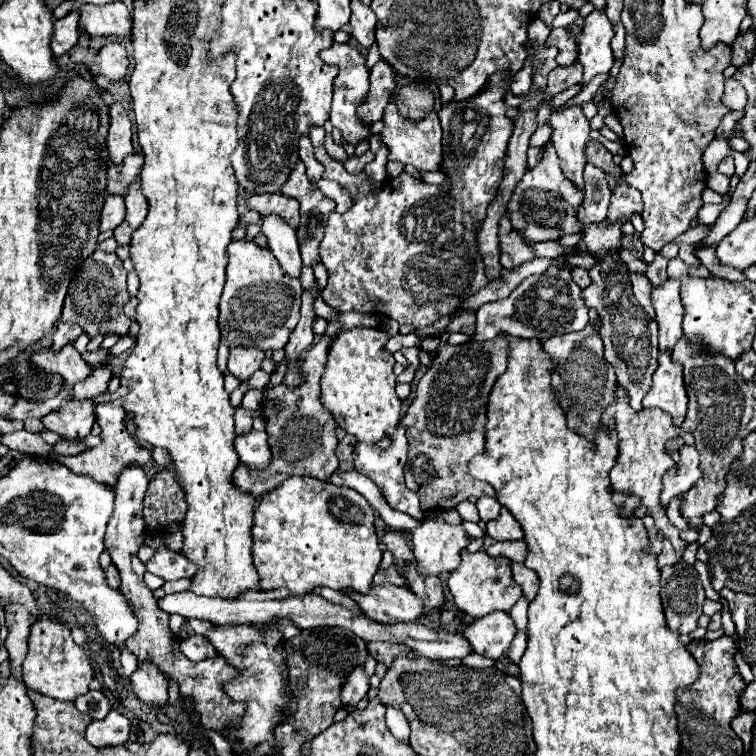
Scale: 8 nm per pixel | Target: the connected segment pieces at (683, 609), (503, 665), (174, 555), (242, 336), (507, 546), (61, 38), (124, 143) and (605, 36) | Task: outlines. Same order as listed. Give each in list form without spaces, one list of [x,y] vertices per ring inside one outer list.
[[[683,560],[661,570],[661,600],[665,602],[667,626],[673,632],[689,634],[697,628],[705,592],[699,574]]]
[[[491,612],[475,620],[467,628],[465,638],[469,640],[471,648],[477,654],[491,658],[501,672],[521,678],[519,666],[509,660],[509,646],[515,634],[517,634],[517,626],[511,620],[509,612]]]
[[[159,546],[155,556],[145,564],[151,574],[157,574],[165,580],[179,580],[179,578],[193,578],[195,566],[179,552],[171,552],[165,546]]]
[[[231,242],[227,248],[227,284],[223,288],[219,304],[219,328],[221,338],[229,342],[229,348],[259,348],[281,350],[285,348],[293,328],[299,322],[301,306],[301,282],[283,276],[283,268],[267,248],[259,248],[255,242]]]
[[[517,540],[517,542],[495,542],[493,546],[487,548],[487,552],[491,556],[507,556],[509,560],[523,564],[527,554],[529,554],[529,546],[523,540]]]
[[[71,10],[65,18],[59,18],[55,22],[55,32],[51,40],[51,50],[55,56],[67,54],[79,40],[79,12]]]
[[[113,102],[109,108],[109,134],[107,134],[107,150],[111,162],[119,164],[129,152],[133,152],[131,146],[131,120],[127,116],[127,110],[119,104]]]
[[[593,10],[585,18],[585,26],[577,36],[577,50],[579,50],[577,62],[583,66],[583,80],[579,82],[579,88],[585,88],[589,80],[595,78],[597,74],[607,74],[611,70],[615,62],[611,38],[613,26],[607,20],[605,12]]]

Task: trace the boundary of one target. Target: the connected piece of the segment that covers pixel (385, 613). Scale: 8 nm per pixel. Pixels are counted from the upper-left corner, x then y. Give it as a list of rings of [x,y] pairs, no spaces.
[[[373,586],[367,594],[359,596],[359,592],[347,592],[363,610],[363,614],[375,622],[383,624],[399,624],[399,622],[419,622],[423,618],[423,600],[415,596],[409,588],[399,586]]]

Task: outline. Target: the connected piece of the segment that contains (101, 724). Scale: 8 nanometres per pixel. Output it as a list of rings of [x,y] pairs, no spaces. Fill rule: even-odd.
[[[111,710],[103,720],[93,720],[87,726],[87,740],[95,746],[119,746],[129,740],[129,722],[117,710]]]

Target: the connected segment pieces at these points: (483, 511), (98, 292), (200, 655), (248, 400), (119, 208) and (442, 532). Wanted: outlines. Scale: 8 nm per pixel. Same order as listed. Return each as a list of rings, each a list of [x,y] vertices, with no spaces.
[[[479,498],[477,502],[477,510],[479,510],[479,516],[483,522],[489,522],[489,520],[495,520],[499,516],[499,510],[501,510],[501,504],[497,502],[497,498]]]
[[[95,250],[79,268],[75,278],[69,284],[69,292],[65,296],[63,304],[63,322],[71,322],[83,328],[83,332],[93,338],[97,334],[101,336],[123,336],[129,332],[131,320],[123,314],[123,306],[129,302],[129,292],[125,286],[127,270],[123,268],[123,262],[117,258],[117,254],[107,254],[103,250]]]
[[[197,634],[181,642],[181,652],[191,662],[199,662],[199,660],[207,660],[207,658],[215,658],[217,656],[215,646],[205,636],[197,636]]]
[[[247,390],[245,396],[243,396],[241,406],[247,408],[247,410],[255,410],[261,404],[261,400],[263,400],[263,392],[259,392],[259,390]]]
[[[109,194],[105,198],[105,204],[103,204],[103,210],[101,210],[101,224],[99,224],[99,230],[101,232],[107,232],[107,230],[115,230],[121,220],[125,218],[125,200],[121,196],[113,196]]]
[[[427,518],[411,536],[417,572],[423,576],[451,574],[461,564],[461,550],[469,544],[463,526],[451,526],[443,518]]]

